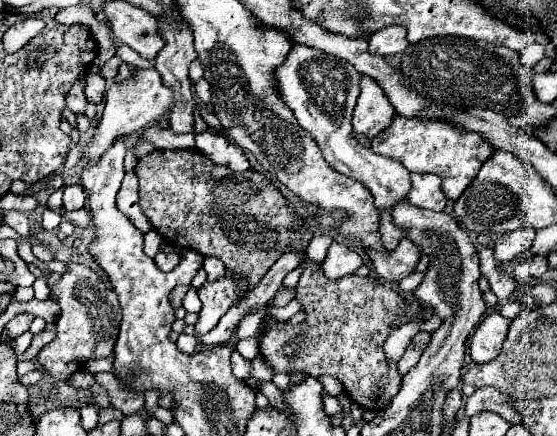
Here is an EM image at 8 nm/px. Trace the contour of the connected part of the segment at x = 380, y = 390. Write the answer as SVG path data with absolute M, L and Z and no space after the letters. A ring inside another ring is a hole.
M303 253L299 263L303 273L295 289L295 299L301 303L305 319L297 325L277 321L271 329L263 331L259 337L261 355L275 371L305 371L313 377L331 375L343 383L343 389L353 403L371 411L383 409L401 385L397 365L389 363L383 355L383 343L393 331L389 323L403 309L403 297L371 275L347 275L345 279L329 281L321 271L321 265L305 261L307 257ZM295 337L303 337L303 341L297 345L295 355L287 355L283 345Z

